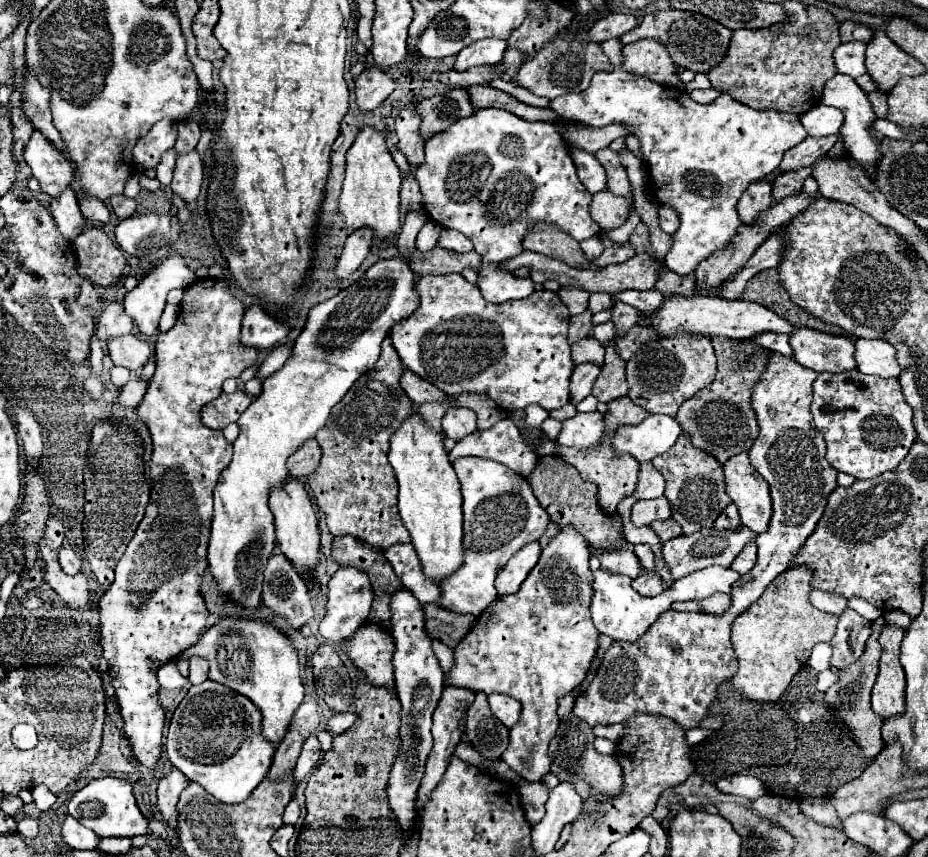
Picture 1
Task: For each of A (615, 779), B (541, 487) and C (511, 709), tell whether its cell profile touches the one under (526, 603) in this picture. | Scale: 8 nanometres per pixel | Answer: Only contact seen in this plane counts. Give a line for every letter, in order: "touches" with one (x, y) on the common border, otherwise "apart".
A: touches (549, 743)
B: touches (580, 533)
C: touches (513, 698)

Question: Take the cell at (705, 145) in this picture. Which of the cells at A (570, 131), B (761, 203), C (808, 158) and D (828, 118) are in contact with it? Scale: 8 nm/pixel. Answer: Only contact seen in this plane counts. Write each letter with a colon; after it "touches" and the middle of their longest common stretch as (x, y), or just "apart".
A: touches (615, 123)
B: touches (741, 195)
C: touches (790, 148)
D: touches (803, 126)

